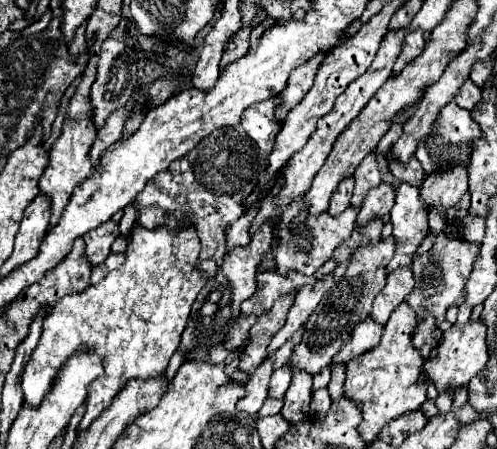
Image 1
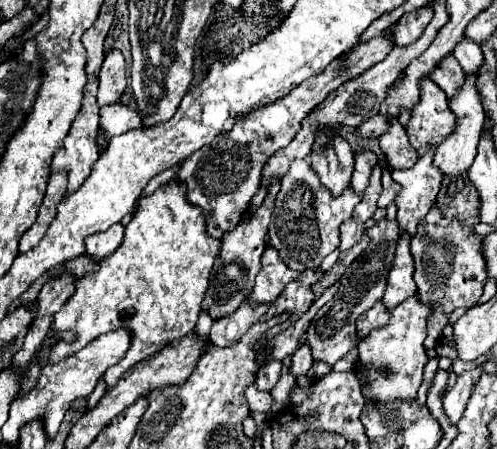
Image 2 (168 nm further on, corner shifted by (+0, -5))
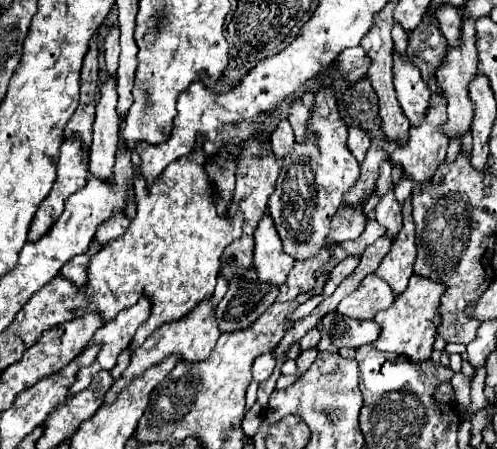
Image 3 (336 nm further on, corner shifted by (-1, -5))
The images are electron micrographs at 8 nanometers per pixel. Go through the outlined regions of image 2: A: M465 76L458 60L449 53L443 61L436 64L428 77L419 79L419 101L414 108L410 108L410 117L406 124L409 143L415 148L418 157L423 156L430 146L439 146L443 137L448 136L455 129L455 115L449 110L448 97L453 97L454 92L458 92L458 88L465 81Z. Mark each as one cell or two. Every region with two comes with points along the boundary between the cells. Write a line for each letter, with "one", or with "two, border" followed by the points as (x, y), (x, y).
A: two, border (427, 77), (438, 87), (448, 96)

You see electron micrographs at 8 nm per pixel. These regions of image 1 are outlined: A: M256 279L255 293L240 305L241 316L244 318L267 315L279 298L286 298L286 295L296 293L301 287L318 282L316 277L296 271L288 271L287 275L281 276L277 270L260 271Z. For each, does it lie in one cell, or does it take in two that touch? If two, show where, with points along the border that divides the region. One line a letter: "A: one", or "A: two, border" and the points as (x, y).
A: one

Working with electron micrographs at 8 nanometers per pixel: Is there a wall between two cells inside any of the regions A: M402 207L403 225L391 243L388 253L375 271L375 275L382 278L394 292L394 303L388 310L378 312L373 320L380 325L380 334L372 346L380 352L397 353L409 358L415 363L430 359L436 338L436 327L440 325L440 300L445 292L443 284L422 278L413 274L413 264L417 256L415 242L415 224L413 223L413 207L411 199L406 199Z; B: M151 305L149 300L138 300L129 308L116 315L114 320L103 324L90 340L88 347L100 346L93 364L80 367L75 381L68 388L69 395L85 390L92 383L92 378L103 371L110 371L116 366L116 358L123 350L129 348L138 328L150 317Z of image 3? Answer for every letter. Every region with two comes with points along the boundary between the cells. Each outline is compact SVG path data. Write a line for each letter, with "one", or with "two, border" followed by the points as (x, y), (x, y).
A: two, border (412, 272), (408, 278), (407, 286), (395, 295)
B: one

